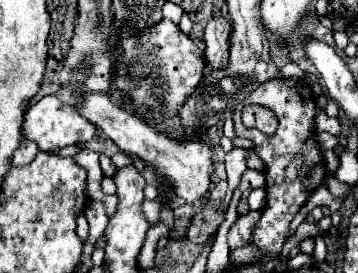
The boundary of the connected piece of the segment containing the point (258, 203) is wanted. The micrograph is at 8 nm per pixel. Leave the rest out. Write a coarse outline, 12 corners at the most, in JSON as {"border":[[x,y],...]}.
{"border":[[265,187],[249,193],[249,207],[261,209],[265,203]]}

